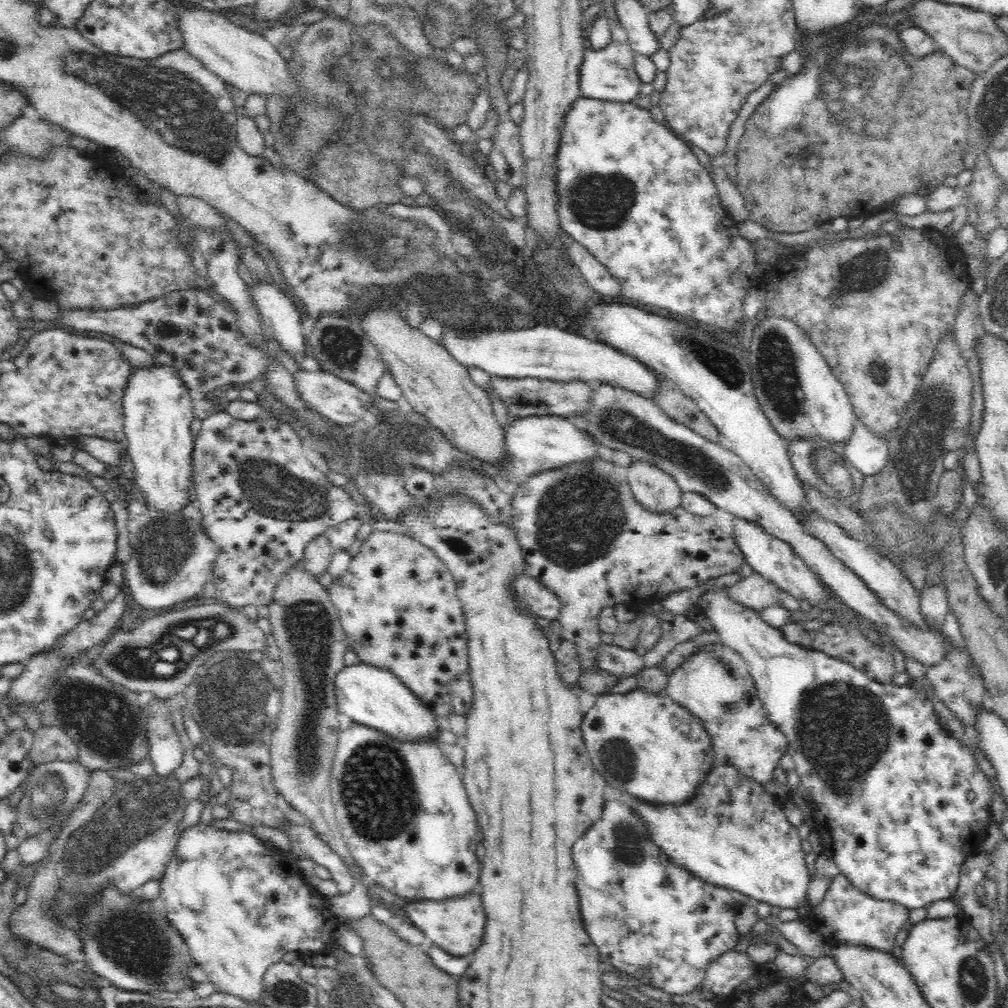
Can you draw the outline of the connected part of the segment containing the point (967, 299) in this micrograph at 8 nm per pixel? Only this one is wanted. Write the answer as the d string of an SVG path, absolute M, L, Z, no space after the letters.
M969 281L968 288L964 292L964 296L958 302L958 310L956 310L956 322L954 328L958 332L957 340L961 345L963 353L967 358L974 357L971 346L974 344L974 338L984 332L985 323L982 319L982 311L980 311L980 294L972 289Z

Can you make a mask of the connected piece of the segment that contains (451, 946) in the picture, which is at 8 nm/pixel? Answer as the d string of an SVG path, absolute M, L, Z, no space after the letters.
M468 891L440 900L422 899L404 903L413 925L426 934L434 944L438 944L450 954L466 954L470 950L476 951L482 938L485 925L485 910L480 894Z

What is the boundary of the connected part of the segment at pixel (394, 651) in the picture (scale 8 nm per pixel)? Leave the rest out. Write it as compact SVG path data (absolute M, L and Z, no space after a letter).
M375 529L362 541L359 552L352 557L344 574L333 578L325 588L340 616L345 643L354 648L361 661L394 672L421 705L443 725L447 725L453 712L450 698L453 684L468 672L467 636L454 585L448 567L430 547L396 530Z

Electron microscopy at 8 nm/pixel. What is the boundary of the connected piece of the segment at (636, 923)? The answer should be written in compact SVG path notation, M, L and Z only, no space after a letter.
M624 798L607 802L601 820L574 844L579 915L586 931L598 949L600 963L612 964L627 972L638 983L648 984L670 994L686 996L704 987L710 964L731 952L737 944L736 904L726 888L699 880L677 868L646 838L642 824L631 814Z

